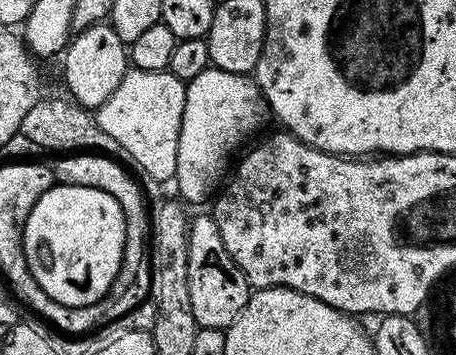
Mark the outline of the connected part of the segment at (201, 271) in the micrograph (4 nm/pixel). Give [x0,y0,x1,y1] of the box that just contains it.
[188,215,250,330]

